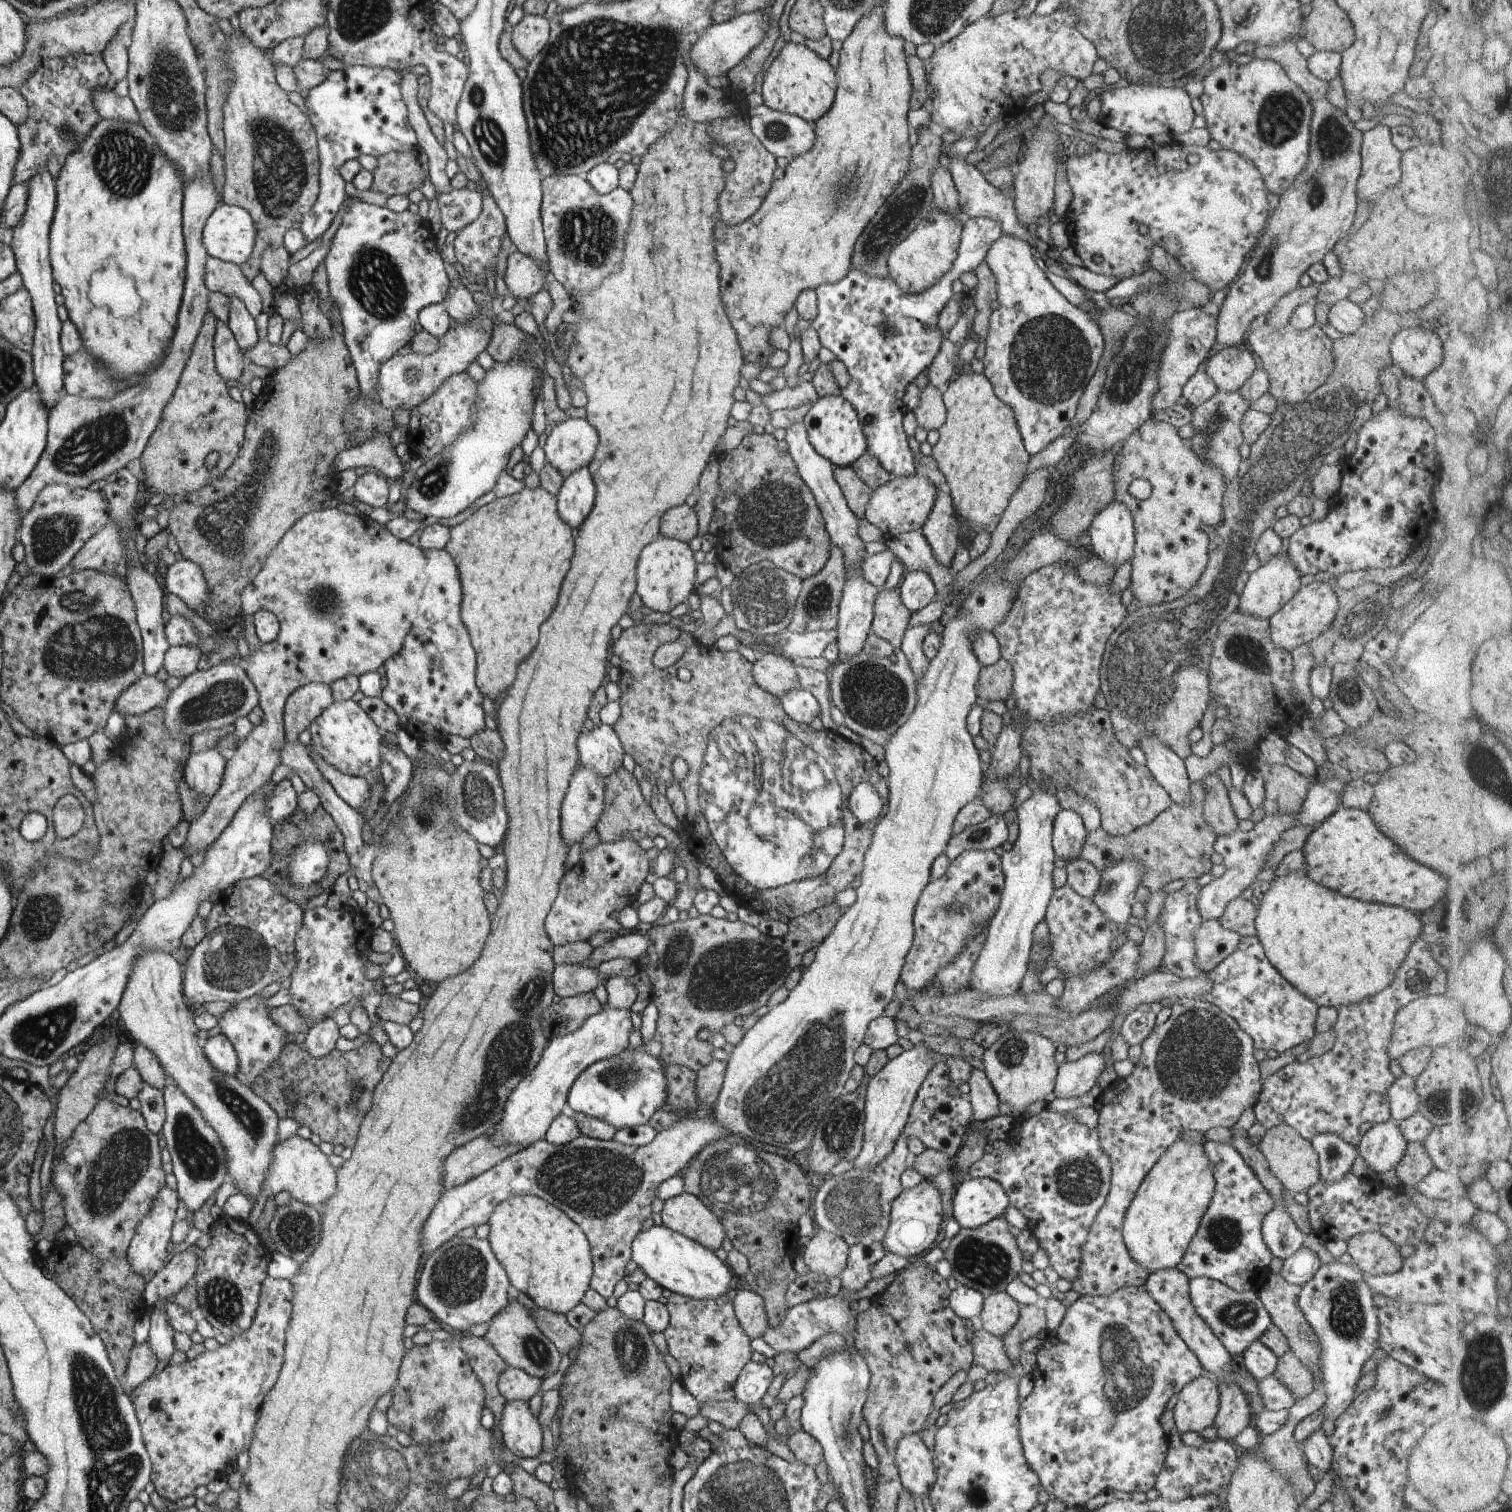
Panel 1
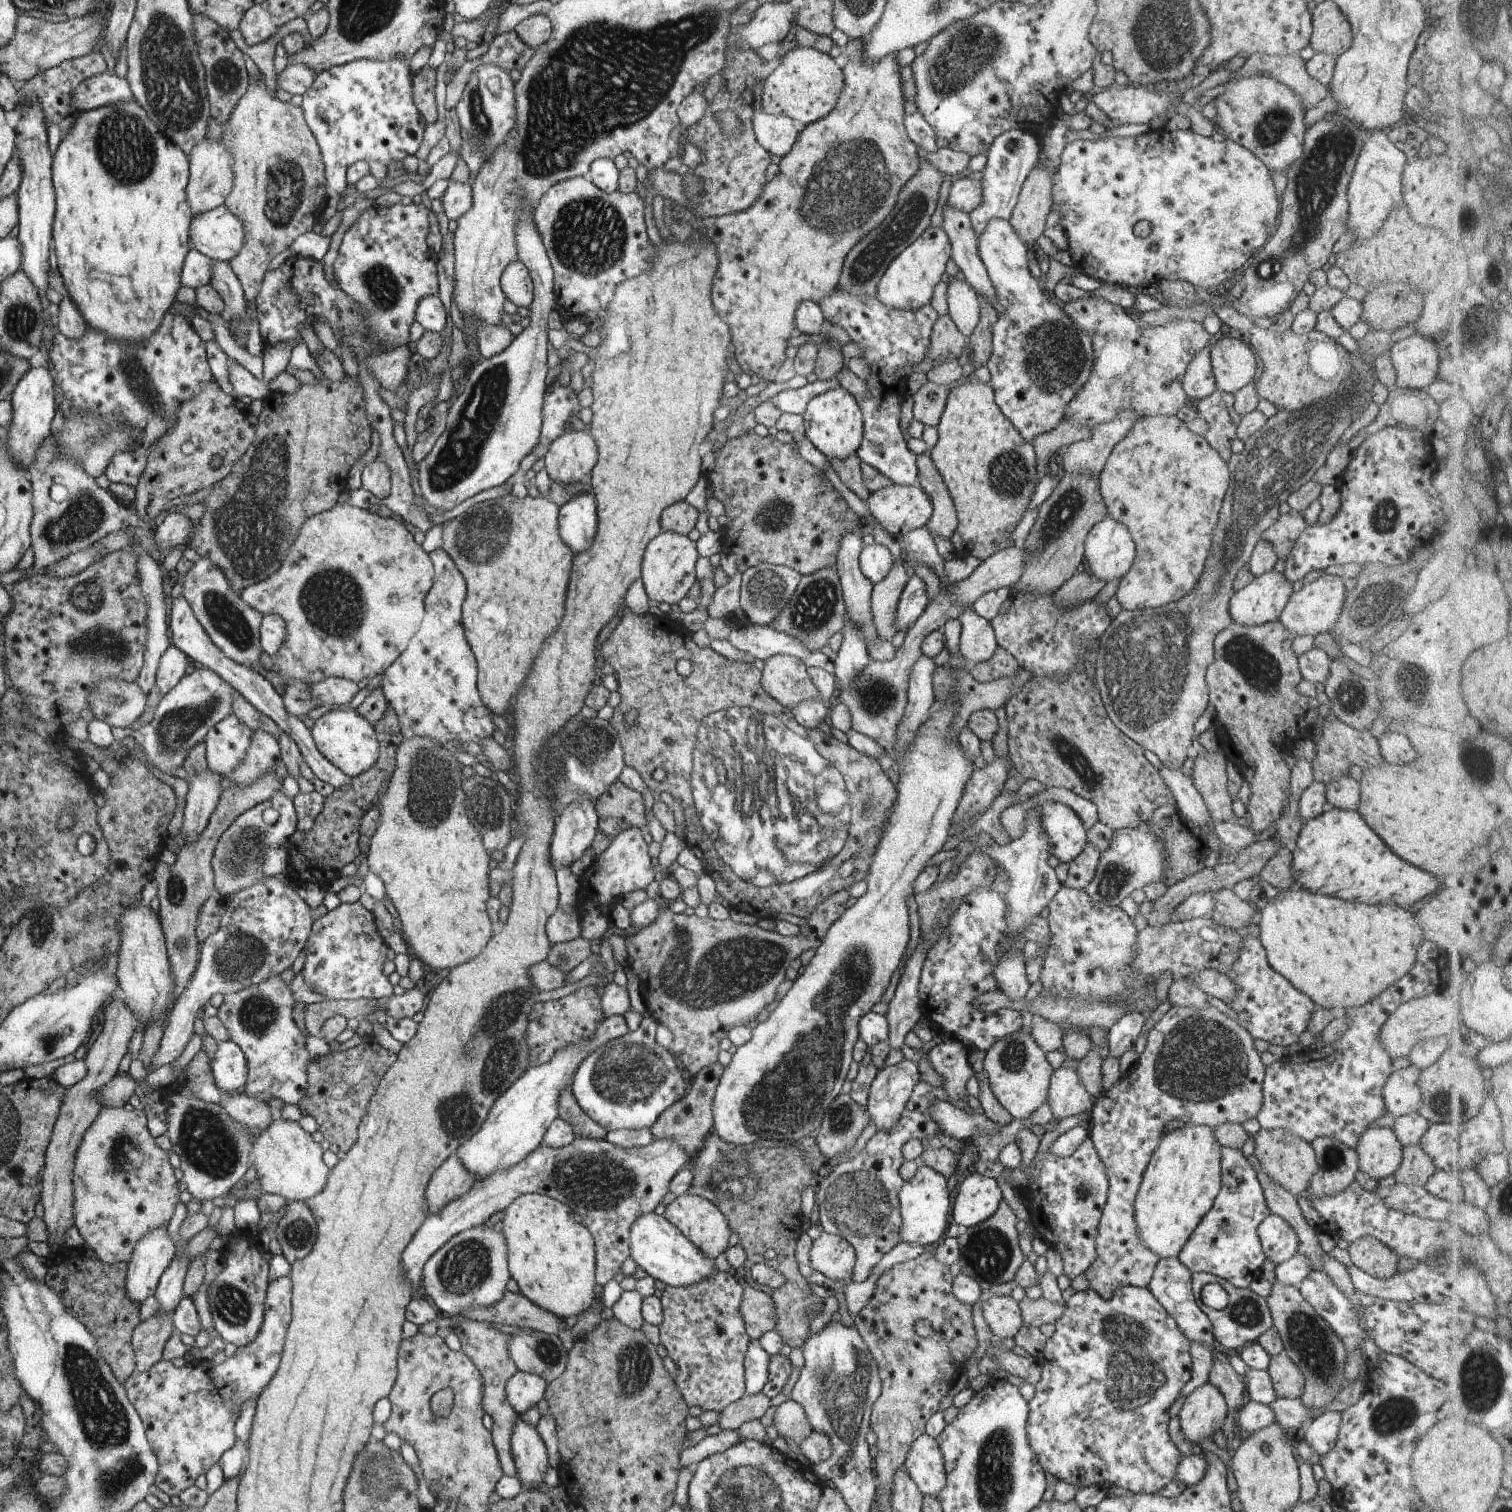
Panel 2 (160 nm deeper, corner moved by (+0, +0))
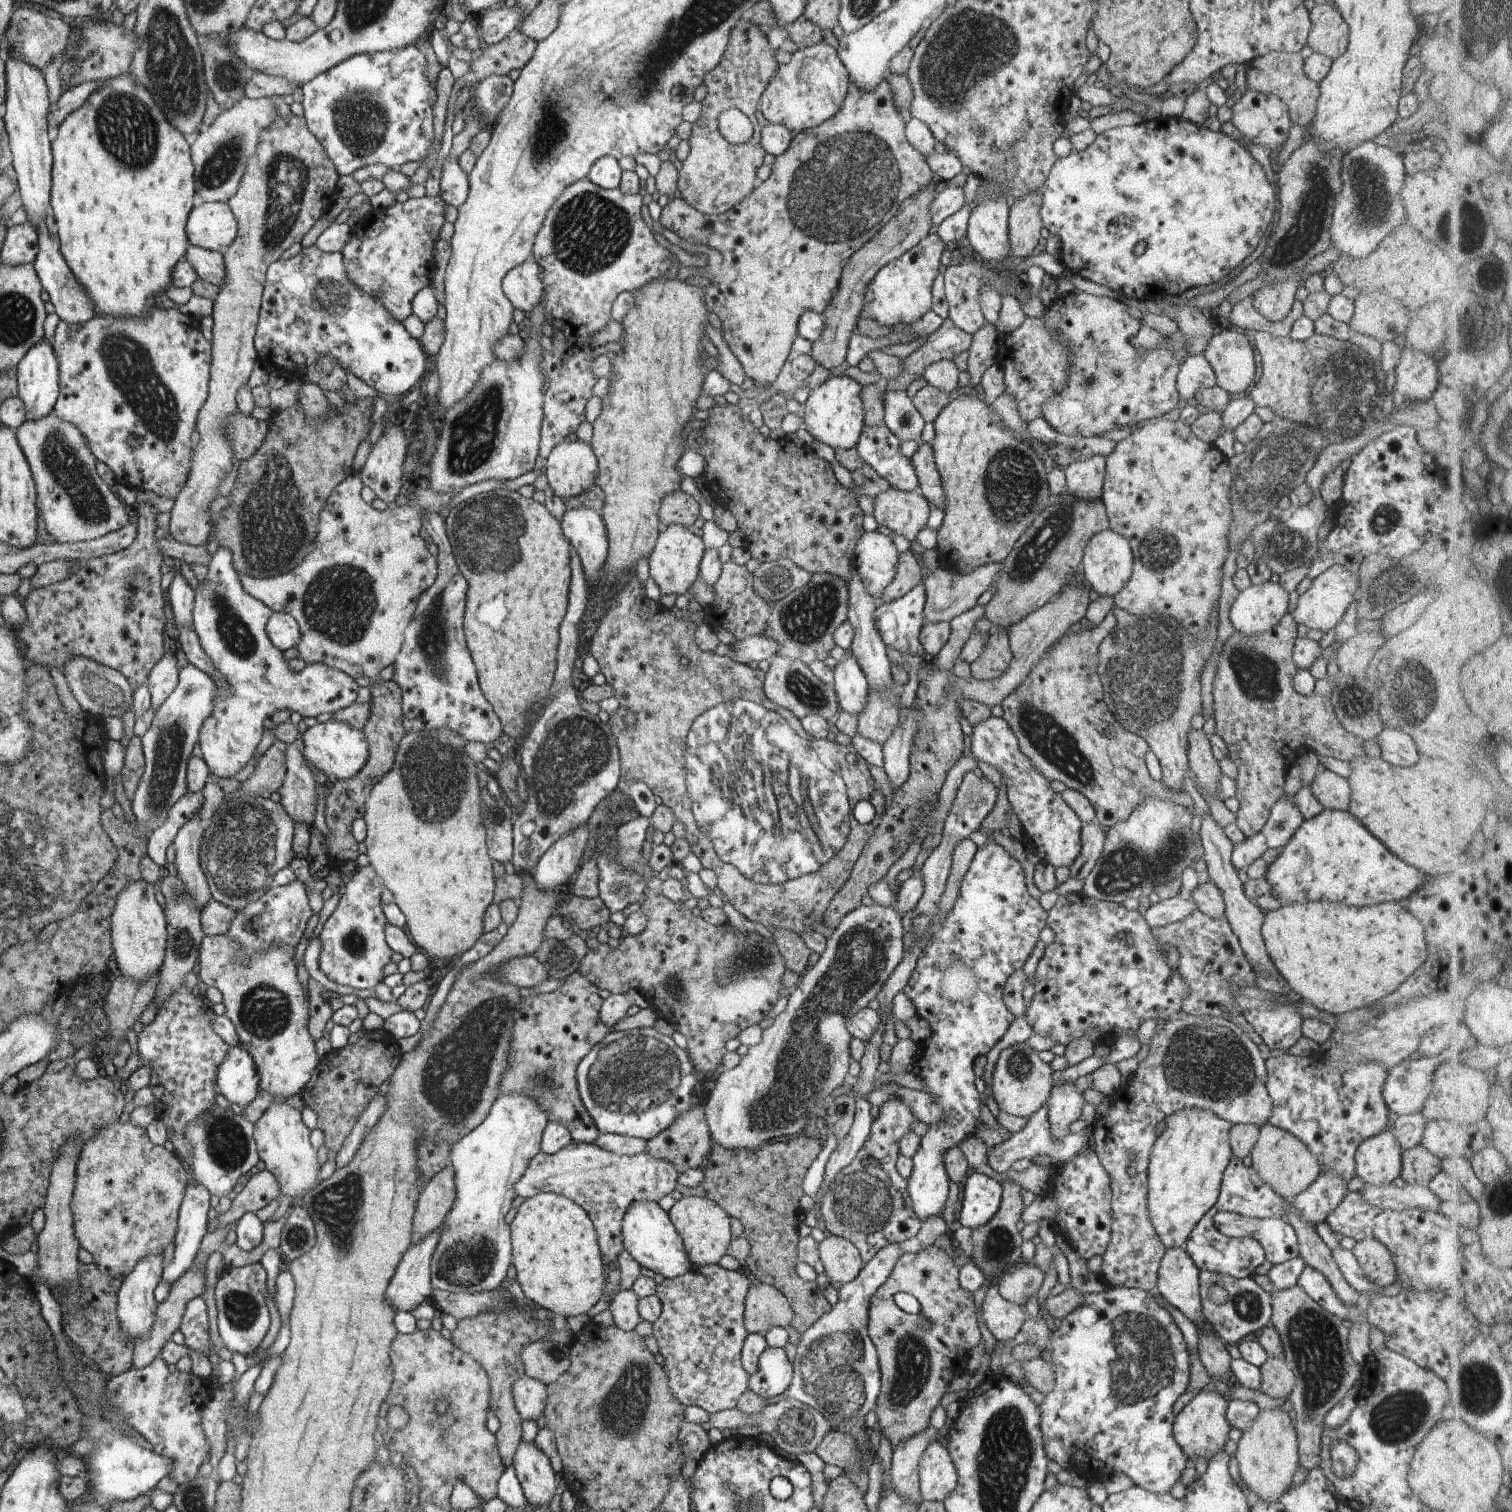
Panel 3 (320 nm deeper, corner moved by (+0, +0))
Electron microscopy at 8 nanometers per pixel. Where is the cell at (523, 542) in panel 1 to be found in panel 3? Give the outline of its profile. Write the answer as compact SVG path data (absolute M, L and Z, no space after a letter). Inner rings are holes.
M498 489L480 493L452 507L444 519L459 569L472 582L463 625L471 657L476 658L475 666L480 666L479 685L484 686L484 696L500 718L504 734L518 740L524 736L528 714L536 704L546 700L554 680L558 628L568 606L570 544L562 536L560 522L546 510L546 505L527 499L518 491Z

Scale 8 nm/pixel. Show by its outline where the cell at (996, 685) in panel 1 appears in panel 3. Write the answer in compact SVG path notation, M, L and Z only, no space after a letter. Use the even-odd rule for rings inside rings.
M992 629L986 638L984 650L971 664L971 675L979 681L998 678L1013 659L1008 632Z

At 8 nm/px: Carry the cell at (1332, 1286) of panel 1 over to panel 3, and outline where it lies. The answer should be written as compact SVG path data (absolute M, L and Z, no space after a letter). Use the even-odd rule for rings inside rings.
M1307 1265L1298 1277L1297 1284L1305 1290L1305 1293L1315 1300L1322 1308L1335 1314L1342 1320L1348 1317L1350 1310L1334 1292L1328 1279L1318 1269Z

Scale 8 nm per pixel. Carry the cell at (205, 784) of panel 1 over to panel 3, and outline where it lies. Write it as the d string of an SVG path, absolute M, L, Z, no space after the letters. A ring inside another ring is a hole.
M197 814L176 833L174 846L176 850L177 876L184 883L185 889L191 894L195 908L202 912L206 903L209 903L211 892L202 872L200 860L200 847L205 831L204 822L200 821Z

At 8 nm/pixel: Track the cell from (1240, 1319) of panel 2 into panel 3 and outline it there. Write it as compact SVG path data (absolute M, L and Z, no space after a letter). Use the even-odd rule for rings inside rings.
M1200 1271L1199 1295L1201 1298L1204 1320L1210 1328L1223 1338L1226 1344L1238 1344L1248 1335L1257 1336L1271 1322L1271 1293L1262 1289L1253 1277L1243 1279L1217 1272ZM1220 1285L1227 1292L1227 1299L1218 1304L1211 1299L1211 1288Z

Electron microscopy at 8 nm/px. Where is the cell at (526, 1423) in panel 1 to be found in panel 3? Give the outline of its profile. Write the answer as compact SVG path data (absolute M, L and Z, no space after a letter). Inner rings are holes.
M520 1442L520 1446L515 1454L513 1464L516 1476L520 1481L523 1493L527 1502L534 1507L552 1505L552 1496L556 1494L556 1480L554 1480L554 1470L550 1459L535 1445L535 1443Z

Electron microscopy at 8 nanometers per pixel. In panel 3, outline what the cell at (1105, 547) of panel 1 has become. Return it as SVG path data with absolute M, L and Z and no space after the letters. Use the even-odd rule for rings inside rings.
M1110 528L1100 531L1085 546L1081 566L1083 582L1097 596L1114 598L1128 584L1133 573L1133 560L1134 553L1127 538Z

